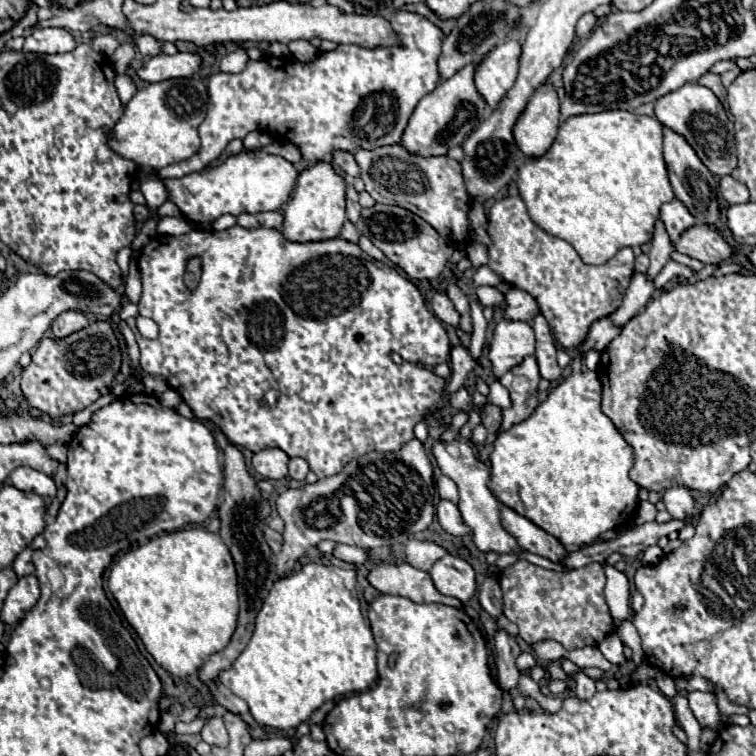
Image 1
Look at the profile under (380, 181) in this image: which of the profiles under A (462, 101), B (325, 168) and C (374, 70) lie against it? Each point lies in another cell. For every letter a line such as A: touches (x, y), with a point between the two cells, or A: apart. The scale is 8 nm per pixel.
A: touches (418, 154)
B: apart
C: touches (375, 148)

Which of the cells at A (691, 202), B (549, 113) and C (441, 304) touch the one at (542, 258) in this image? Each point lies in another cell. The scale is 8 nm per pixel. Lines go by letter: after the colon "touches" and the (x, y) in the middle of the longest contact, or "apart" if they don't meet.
A: apart
B: apart
C: apart

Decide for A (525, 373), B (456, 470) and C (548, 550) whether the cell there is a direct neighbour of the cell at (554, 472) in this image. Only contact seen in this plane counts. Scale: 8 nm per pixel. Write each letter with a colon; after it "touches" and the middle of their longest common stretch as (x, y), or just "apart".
A: touches (523, 419)
B: touches (489, 487)
C: touches (537, 525)

